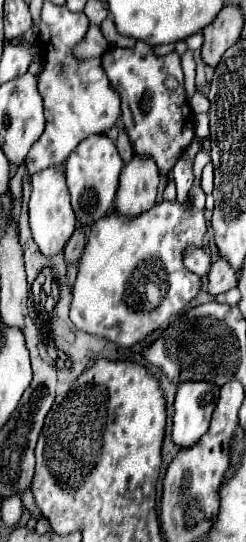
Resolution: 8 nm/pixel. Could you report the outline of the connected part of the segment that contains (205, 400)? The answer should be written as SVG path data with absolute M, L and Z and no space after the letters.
M185 381L177 385L175 415L173 415L173 443L189 447L209 429L211 413L219 399L219 387L205 381Z

